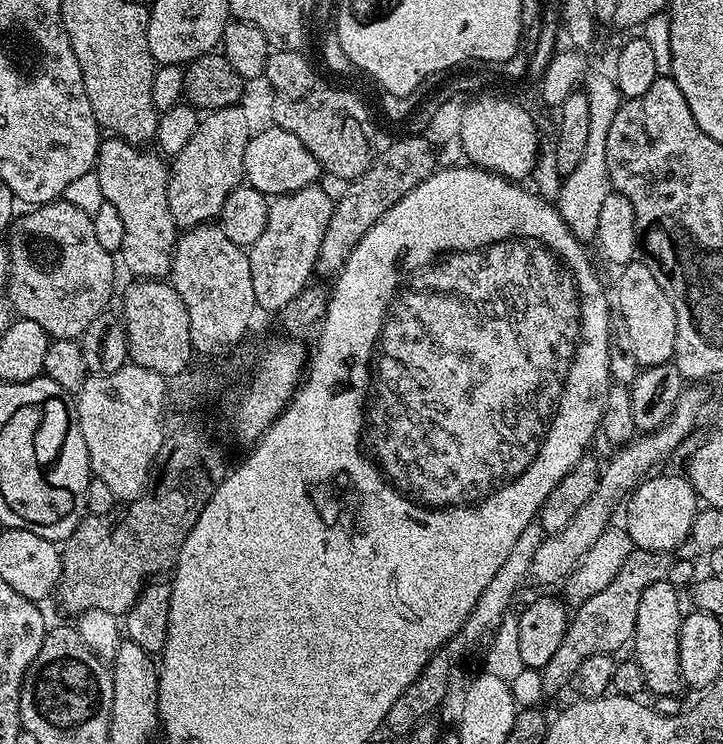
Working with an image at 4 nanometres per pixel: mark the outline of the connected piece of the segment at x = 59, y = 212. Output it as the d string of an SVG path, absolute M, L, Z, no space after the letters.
M61 198L25 212L25 216L13 219L6 233L6 299L19 319L38 322L49 337L75 340L107 309L104 307L116 284L117 261L113 253L102 250L94 238L91 215L78 206L70 206Z

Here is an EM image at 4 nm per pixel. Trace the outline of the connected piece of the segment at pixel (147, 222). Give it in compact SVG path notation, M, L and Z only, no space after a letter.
M119 138L101 139L94 171L98 186L102 186L104 203L114 206L122 218L124 233L119 259L122 264L124 259L124 264L133 272L133 277L159 280L172 271L172 255L176 249L178 229L170 214L168 201L169 165L155 151L144 151L148 150L127 144Z

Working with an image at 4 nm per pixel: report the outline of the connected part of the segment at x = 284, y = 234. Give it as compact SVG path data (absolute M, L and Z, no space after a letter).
M320 187L303 188L285 196L271 197L266 230L262 230L262 238L247 249L257 309L264 311L265 308L272 314L279 313L280 308L294 298L294 294L309 287L334 205L333 197L328 197L327 190Z

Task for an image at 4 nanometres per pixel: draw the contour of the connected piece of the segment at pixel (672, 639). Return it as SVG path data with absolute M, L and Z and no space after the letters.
M668 579L646 586L638 602L638 618L634 622L630 652L642 670L645 689L649 693L652 691L656 698L675 696L684 684L678 666L678 638L684 616L680 612L680 596L676 592L679 592L677 585L671 584Z

